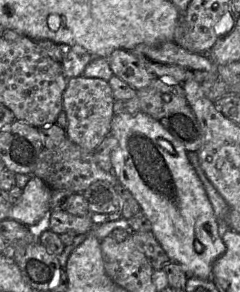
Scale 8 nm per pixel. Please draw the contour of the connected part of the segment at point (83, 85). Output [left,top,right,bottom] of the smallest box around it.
[63,76,115,152]

